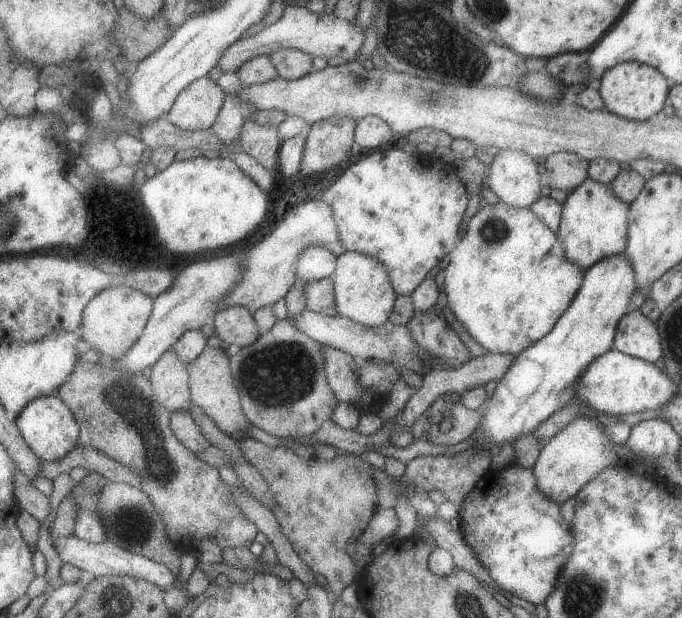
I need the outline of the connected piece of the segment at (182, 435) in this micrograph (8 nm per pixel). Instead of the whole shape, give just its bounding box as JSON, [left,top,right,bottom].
[171,412,211,454]

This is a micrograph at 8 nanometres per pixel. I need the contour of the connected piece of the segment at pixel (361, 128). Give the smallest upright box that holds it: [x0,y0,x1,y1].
[356,115,396,152]

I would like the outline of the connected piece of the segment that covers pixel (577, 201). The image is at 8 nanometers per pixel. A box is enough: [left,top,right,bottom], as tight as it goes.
[557,178,629,271]

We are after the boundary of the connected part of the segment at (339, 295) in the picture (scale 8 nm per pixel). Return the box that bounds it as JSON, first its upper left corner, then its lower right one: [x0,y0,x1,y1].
[333,251,397,327]

